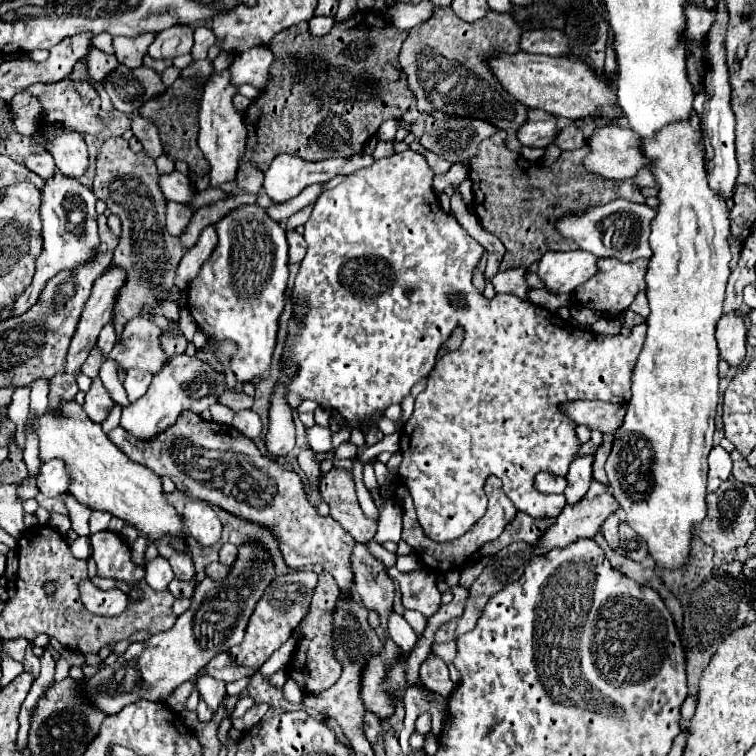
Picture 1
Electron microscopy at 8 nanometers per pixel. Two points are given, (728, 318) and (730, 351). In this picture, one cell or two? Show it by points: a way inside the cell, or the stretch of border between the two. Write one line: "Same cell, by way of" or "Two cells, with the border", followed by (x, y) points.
Same cell, by way of (737, 346)

